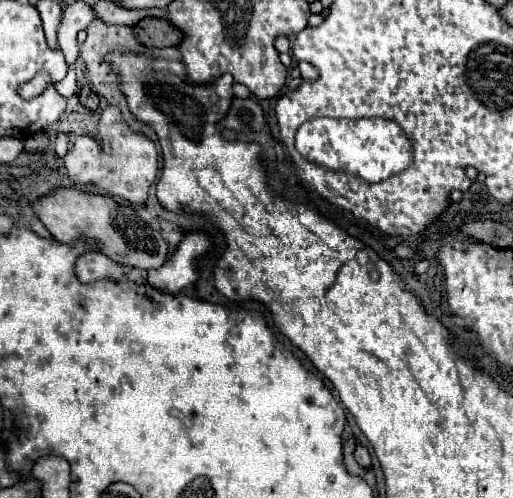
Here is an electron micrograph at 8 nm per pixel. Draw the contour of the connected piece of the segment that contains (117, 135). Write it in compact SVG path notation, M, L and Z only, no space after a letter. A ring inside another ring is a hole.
M108 104L100 112L98 132L102 144L90 136L78 136L72 148L68 150L64 158L64 166L70 180L84 190L112 194L132 204L144 204L148 198L148 188L156 180L156 172L158 172L158 152L154 142L144 134L134 132L128 126L116 104Z

